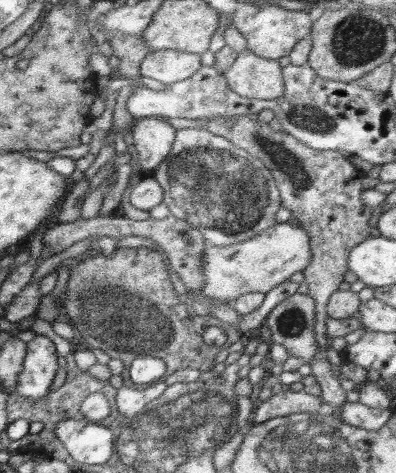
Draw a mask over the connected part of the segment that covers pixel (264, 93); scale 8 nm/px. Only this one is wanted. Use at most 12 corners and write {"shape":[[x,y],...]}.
{"shape":[[243,50],[222,74],[233,92],[273,100],[285,92],[278,60]]}

